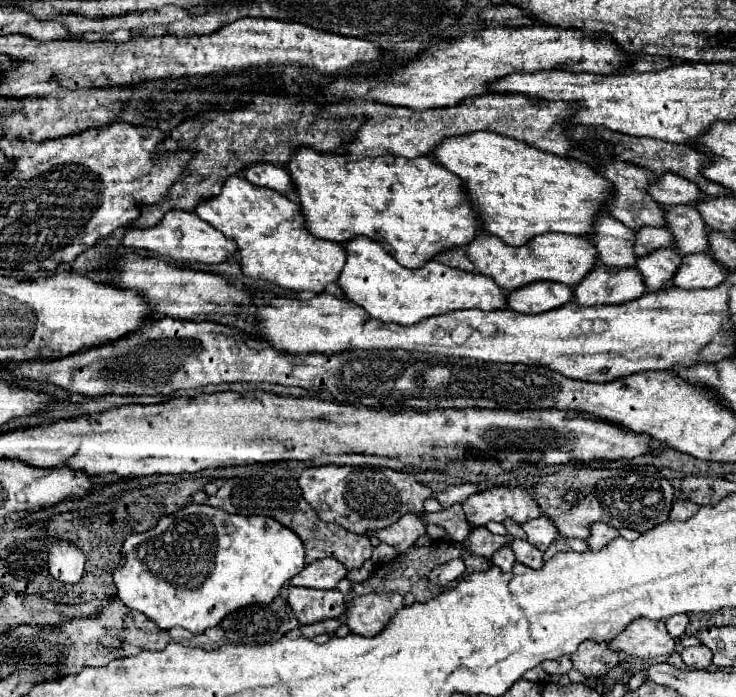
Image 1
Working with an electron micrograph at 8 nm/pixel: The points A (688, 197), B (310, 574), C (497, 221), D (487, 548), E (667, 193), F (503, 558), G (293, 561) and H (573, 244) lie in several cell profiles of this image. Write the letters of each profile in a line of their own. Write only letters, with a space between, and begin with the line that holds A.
A E
B
C
D
F
G
H

